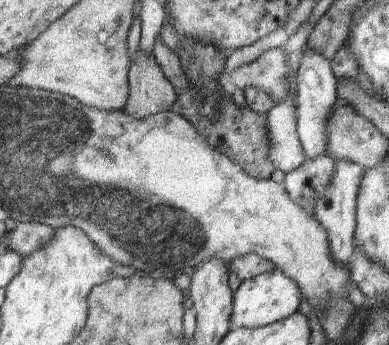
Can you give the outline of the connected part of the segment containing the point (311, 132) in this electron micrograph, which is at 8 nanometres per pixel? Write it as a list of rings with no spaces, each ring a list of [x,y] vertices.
[[[305,48],[296,70],[296,125],[299,140],[304,153],[310,159],[323,155],[326,147],[326,126],[328,116],[334,104],[339,100],[337,94],[338,80],[333,74],[331,58],[320,52]]]

